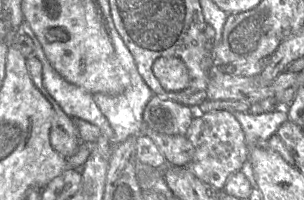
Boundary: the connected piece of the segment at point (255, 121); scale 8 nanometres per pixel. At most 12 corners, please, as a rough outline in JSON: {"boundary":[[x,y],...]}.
{"boundary":[[287,109],[232,114],[249,147],[267,143],[288,120]]}

